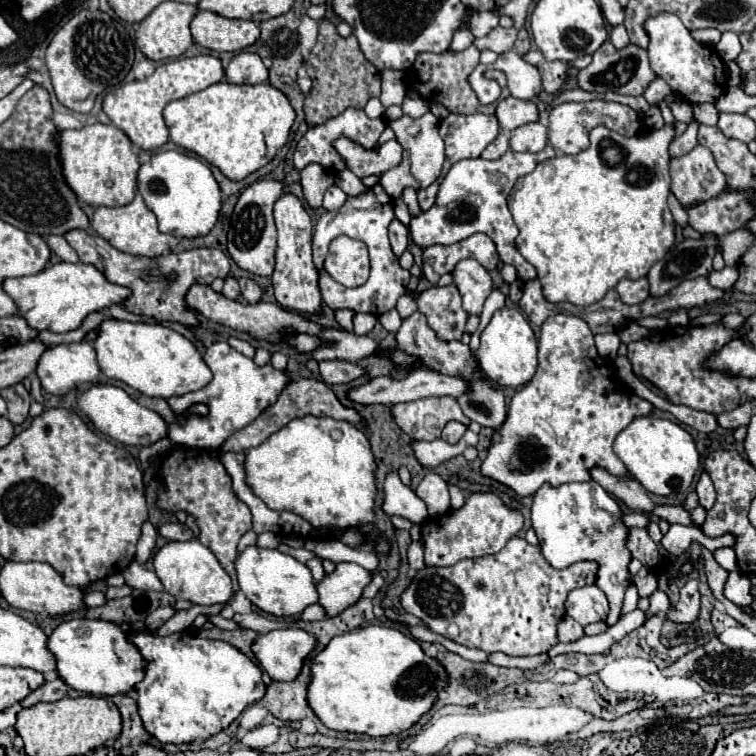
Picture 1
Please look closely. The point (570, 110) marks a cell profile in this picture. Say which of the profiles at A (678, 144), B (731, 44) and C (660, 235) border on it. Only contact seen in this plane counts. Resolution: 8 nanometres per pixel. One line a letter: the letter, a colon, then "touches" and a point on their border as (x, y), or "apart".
A: apart
B: apart
C: touches (589, 141)

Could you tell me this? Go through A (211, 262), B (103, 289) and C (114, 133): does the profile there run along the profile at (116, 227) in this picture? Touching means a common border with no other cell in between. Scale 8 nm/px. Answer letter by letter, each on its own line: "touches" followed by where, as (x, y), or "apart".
A: touches (124, 251)
B: apart
C: touches (119, 205)

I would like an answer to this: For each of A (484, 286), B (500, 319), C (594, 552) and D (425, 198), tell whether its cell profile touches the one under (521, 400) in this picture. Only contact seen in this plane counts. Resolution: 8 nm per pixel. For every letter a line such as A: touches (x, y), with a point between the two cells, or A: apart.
A: apart
B: touches (536, 366)
C: touches (555, 485)
D: apart

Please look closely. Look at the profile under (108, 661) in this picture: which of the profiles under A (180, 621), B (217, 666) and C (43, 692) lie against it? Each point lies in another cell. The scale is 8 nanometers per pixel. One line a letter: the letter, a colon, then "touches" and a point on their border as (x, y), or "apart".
A: apart
B: touches (140, 655)
C: touches (61, 679)

